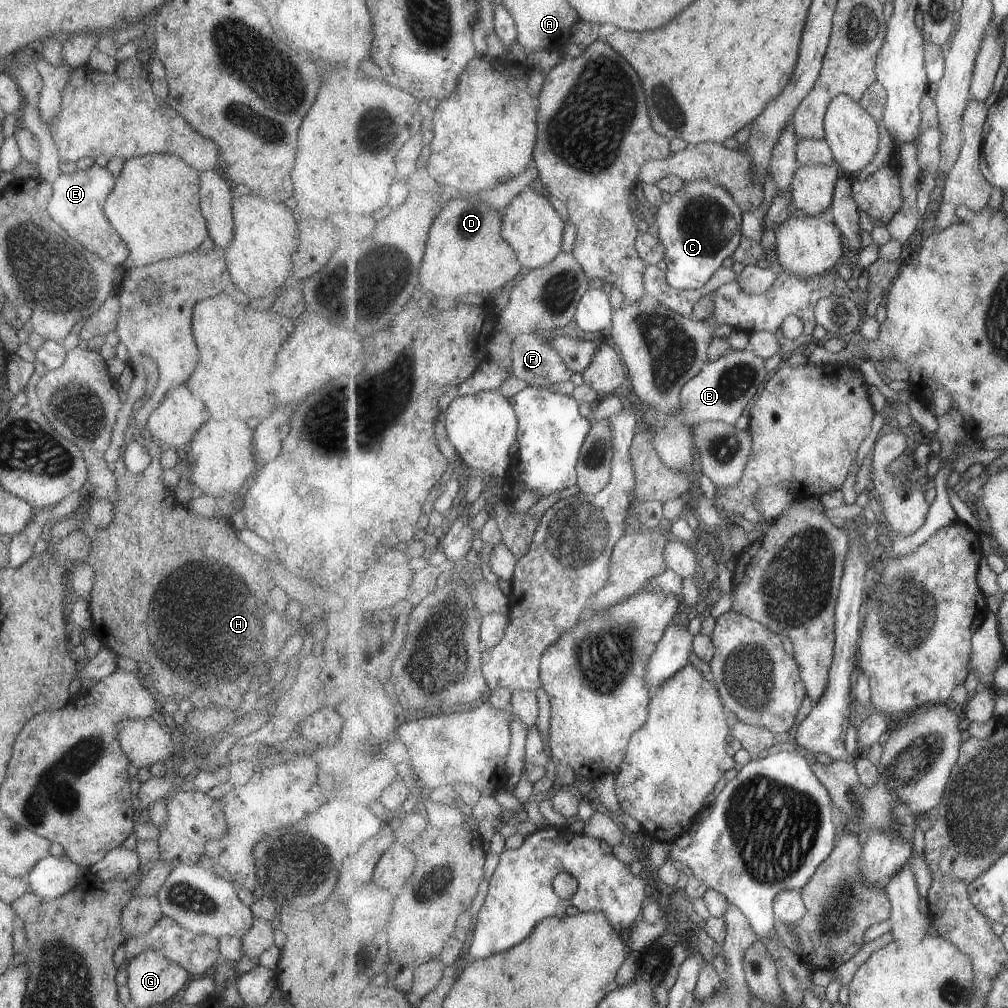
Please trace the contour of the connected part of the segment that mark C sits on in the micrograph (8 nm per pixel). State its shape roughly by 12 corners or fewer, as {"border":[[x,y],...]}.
{"border":[[709,178],[656,214],[673,289],[703,288],[739,249],[744,211]]}

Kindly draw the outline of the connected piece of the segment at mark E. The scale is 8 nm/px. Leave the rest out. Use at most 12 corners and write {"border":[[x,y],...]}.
{"border":[[105,167],[61,173],[49,217],[87,252],[122,266],[127,246],[103,214]]}

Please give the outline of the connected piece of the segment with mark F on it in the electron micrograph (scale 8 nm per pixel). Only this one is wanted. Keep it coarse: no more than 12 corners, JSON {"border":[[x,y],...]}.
{"border":[[529,333],[512,342],[511,372],[548,389],[572,379],[550,340]]}

